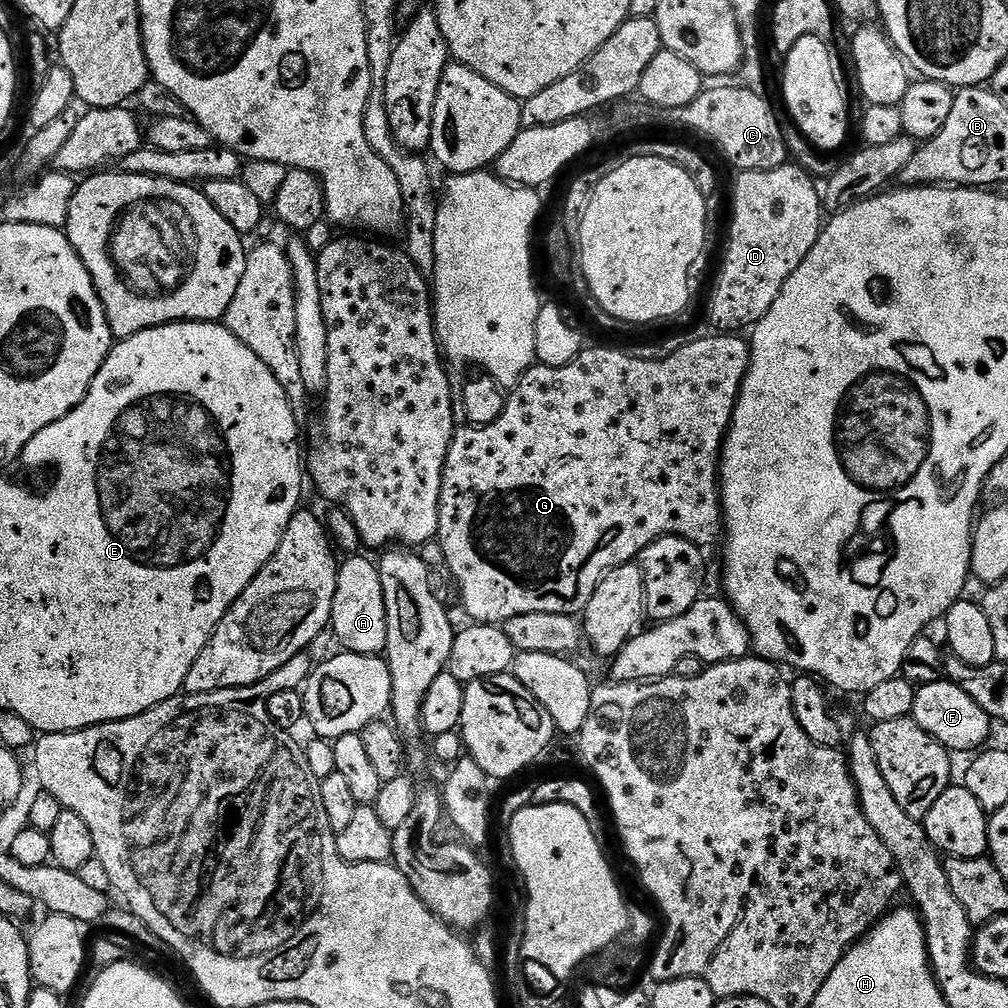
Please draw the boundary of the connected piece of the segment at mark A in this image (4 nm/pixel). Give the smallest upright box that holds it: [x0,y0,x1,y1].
[330,556,386,656]

